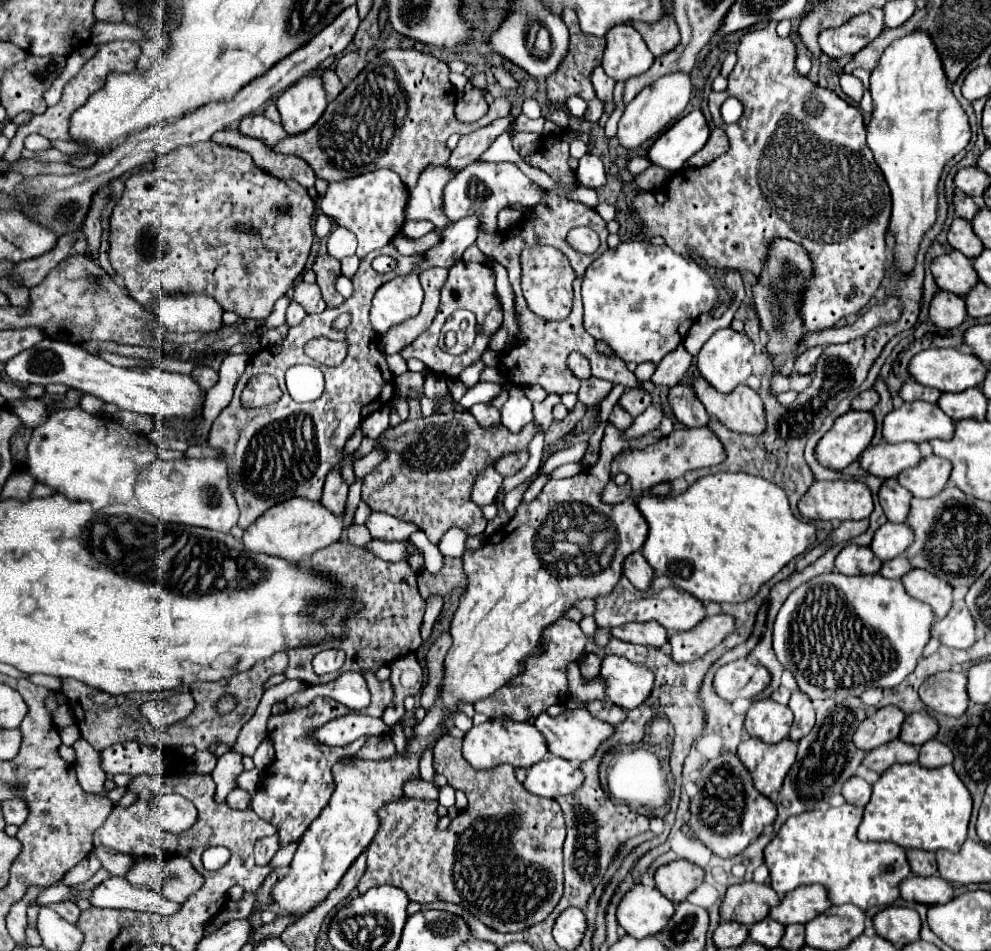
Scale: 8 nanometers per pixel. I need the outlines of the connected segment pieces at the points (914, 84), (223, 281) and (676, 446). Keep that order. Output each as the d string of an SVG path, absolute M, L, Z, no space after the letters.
M912 32L898 38L882 52L870 74L870 94L874 110L868 124L868 148L892 194L890 230L896 238L894 260L902 270L910 270L924 232L936 220L936 186L942 168L968 146L972 136L970 124L964 108L952 94L942 58L928 32Z
M212 140L208 142L196 142L190 146L180 146L168 154L164 154L162 158L158 158L156 166L152 170L140 170L136 174L132 174L126 180L126 188L124 194L120 198L120 202L116 204L112 218L110 218L110 262L114 266L114 270L118 274L124 276L124 286L130 292L130 296L142 304L146 310L154 308L154 302L160 296L164 296L166 292L196 292L196 294L206 294L212 296L224 310L236 312L240 318L254 318L254 320L266 320L272 314L272 308L276 304L278 298L282 298L288 288L294 284L294 280L304 272L310 248L312 248L312 212L314 212L314 200L310 198L308 190L304 186L300 186L296 180L282 180L276 178L264 170L260 170L252 156L248 152L242 152L238 148L232 146L222 146L216 144Z
M706 426L704 428L674 428L674 432L658 440L658 444L650 444L642 450L630 450L630 452L624 450L622 454L618 454L612 460L612 476L616 476L618 472L624 472L628 474L628 482L624 486L618 486L614 480L610 480L606 488L602 490L600 498L602 502L608 502L610 506L620 504L628 500L630 496L650 490L662 482L672 482L676 476L684 476L688 470L714 466L714 464L720 464L720 460L724 460L724 448L720 440Z

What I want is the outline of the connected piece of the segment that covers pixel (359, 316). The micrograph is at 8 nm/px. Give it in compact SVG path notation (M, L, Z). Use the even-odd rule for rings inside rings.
M394 242L382 246L380 252L370 252L360 262L358 272L352 278L354 284L352 298L344 300L344 304L334 310L326 308L320 314L308 314L298 326L292 326L286 340L282 342L282 354L280 354L280 346L270 346L270 348L262 348L250 358L244 374L236 382L232 402L220 412L208 434L208 444L222 448L226 452L224 462L228 462L230 468L228 476L232 476L232 492L240 508L240 518L238 518L240 528L248 528L268 508L288 498L302 496L308 500L318 500L322 494L326 474L332 470L332 466L336 466L344 458L344 446L356 434L362 420L370 416L374 410L386 406L394 398L394 374L386 364L386 356L382 356L378 348L376 334L372 332L368 320L368 312L372 298L382 284L386 284L396 276L408 276L424 260L426 256L420 252L412 256L402 256L394 246ZM380 254L388 254L396 258L398 268L392 274L376 274L376 270L372 268L372 260ZM344 312L350 314L352 320L348 328L340 332L334 328L334 320ZM320 336L330 340L344 340L348 344L348 354L340 366L330 368L324 364L314 364L304 354L304 346ZM296 364L314 364L324 372L326 378L324 394L310 404L294 402L286 390L284 374L290 366ZM262 372L278 378L282 388L282 398L276 404L246 410L240 406L240 392L252 376Z

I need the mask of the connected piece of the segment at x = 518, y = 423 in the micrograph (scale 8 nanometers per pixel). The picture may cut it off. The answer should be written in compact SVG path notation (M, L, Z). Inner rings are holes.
M512 386L508 392L508 402L502 408L502 424L512 432L518 434L522 428L534 420L532 402L526 398L524 388Z

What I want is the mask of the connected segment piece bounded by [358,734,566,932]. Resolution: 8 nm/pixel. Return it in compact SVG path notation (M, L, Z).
M444 736L434 746L434 770L448 778L448 784L460 788L468 796L468 808L460 812L446 830L436 830L439 819L438 801L401 798L378 810L380 826L368 846L368 868L358 882L360 894L374 886L392 884L402 888L410 900L426 906L446 900L468 908L488 928L498 932L520 932L532 924L542 922L558 904L562 896L562 844L566 826L562 808L556 800L540 798L524 790L516 780L510 764L500 768L476 770L462 758L462 742Z

